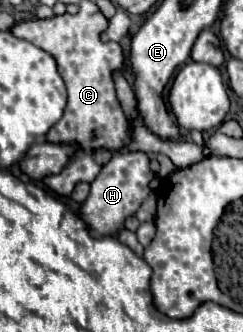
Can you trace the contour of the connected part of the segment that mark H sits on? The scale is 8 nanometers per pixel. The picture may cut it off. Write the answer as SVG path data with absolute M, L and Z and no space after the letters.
M119 152L107 164L101 166L95 182L91 182L91 192L87 200L77 210L79 218L87 222L87 230L91 230L93 238L115 236L121 228L125 218L133 216L141 202L149 196L149 184L157 178L155 172L149 168L149 156L145 152Z

